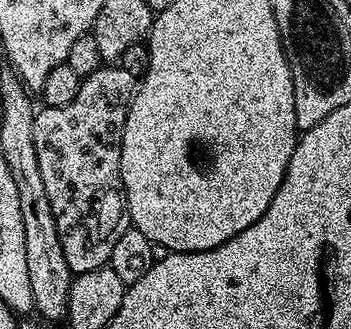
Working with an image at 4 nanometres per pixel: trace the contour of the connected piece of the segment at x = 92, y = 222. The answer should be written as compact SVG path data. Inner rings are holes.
M134 46L124 54L122 61L95 69L89 77L83 78L78 95L74 95L74 103L66 107L41 108L34 119L34 151L38 155L38 171L42 171L42 184L46 186L46 196L50 199L50 211L54 211L62 255L66 255L66 263L72 268L73 274L105 268L114 251L116 238L125 224L123 221L126 221L120 152L128 104L132 102L138 77L124 64L143 66L146 61L145 46Z

